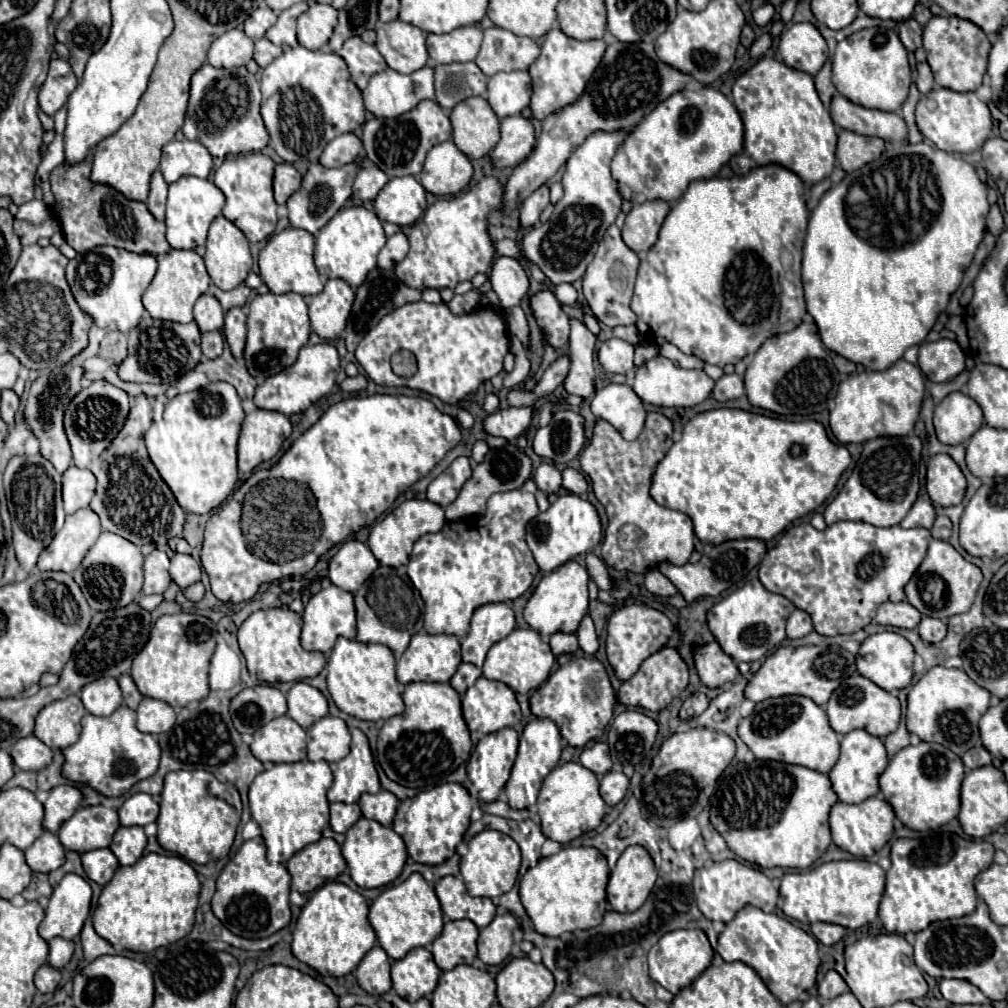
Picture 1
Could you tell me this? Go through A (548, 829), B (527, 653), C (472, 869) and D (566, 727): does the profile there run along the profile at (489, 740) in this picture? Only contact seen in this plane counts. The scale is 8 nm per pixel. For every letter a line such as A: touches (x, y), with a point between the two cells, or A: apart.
A: apart
B: apart
C: apart
D: apart

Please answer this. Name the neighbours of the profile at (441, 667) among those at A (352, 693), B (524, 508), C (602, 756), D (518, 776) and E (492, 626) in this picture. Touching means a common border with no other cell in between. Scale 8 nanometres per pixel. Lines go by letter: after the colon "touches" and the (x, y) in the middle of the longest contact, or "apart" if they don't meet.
A: touches (395, 674)
B: touches (442, 633)
C: apart
D: apart
E: touches (460, 650)

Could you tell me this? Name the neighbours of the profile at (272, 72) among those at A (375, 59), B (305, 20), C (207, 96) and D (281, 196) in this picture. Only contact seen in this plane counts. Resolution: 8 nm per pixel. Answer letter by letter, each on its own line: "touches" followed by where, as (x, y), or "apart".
A: touches (348, 71)
B: touches (311, 48)
C: touches (260, 111)
D: touches (288, 162)

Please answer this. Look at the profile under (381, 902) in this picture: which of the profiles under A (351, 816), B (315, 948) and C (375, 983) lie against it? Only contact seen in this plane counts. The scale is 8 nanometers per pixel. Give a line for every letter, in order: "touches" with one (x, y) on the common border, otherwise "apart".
A: apart
B: touches (370, 923)
C: touches (384, 951)

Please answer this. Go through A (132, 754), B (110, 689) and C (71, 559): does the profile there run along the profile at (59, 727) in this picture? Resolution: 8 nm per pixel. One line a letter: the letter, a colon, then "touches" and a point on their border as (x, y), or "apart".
A: touches (79, 732)
B: touches (82, 703)
C: apart

